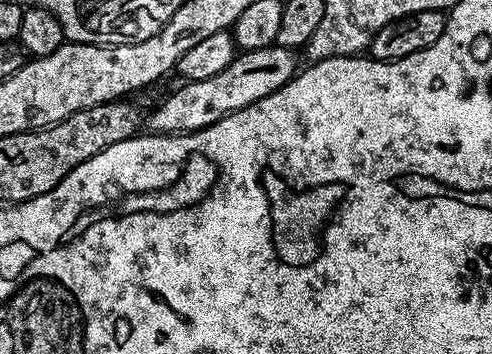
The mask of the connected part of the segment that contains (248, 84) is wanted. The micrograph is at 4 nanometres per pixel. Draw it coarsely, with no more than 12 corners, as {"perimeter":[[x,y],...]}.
{"perimeter":[[278,44],[181,83],[148,132],[198,133],[299,72]]}

